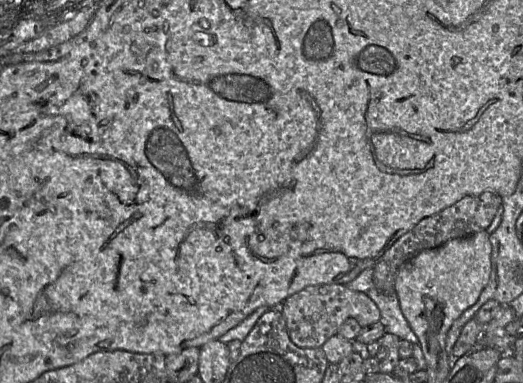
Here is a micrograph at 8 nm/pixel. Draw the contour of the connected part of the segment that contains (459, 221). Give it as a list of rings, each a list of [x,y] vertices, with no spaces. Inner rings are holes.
[[[494,192],[465,196],[451,206],[420,220],[413,228],[400,236],[373,267],[375,287],[384,294],[395,292],[394,284],[399,268],[419,252],[436,248],[445,242],[484,231],[492,222],[502,204],[501,196]]]

